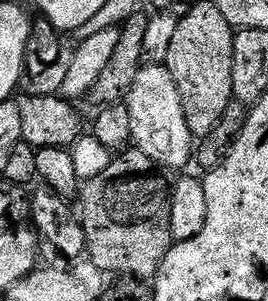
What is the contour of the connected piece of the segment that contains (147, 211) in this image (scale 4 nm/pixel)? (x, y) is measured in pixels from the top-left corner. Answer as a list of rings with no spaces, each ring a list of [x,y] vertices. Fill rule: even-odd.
[[[125,150],[114,155],[110,165],[101,174],[84,181],[79,192],[79,219],[85,231],[88,259],[99,271],[106,274],[118,272],[121,278],[145,282],[152,281],[156,276],[163,258],[167,258],[169,249],[175,243],[171,234],[171,180],[164,175],[168,176],[160,164],[147,158],[147,154]]]

